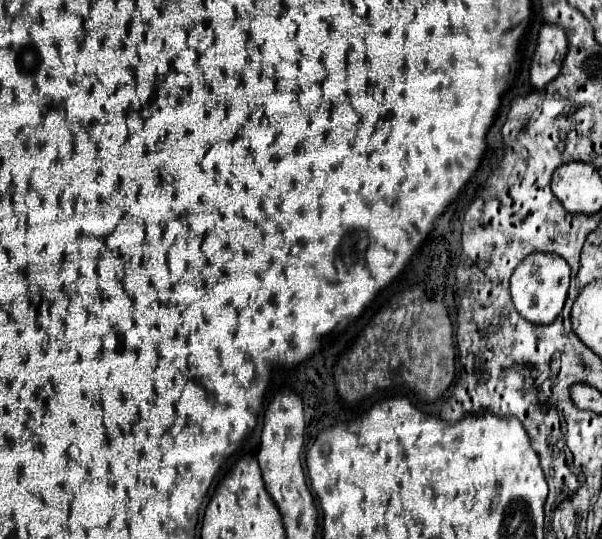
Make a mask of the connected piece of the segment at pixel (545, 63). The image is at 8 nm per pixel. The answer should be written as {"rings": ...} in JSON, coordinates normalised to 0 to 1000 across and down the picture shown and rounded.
{"rings":[[[902,46],[889,76],[889,98],[882,106],[879,124],[879,147],[889,165],[905,161],[929,139],[939,98],[942,98],[939,58],[922,46]]]}

